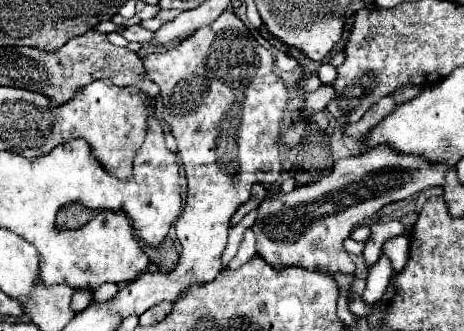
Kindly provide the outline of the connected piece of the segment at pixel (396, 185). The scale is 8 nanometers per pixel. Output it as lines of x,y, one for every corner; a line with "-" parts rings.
378,144
358,156
344,158
334,162
334,168
328,176
308,184
294,188
290,194
272,194
266,190
266,198
258,204
258,218
252,226
256,234
256,248
258,254
272,264
274,268
284,266
304,266
306,270
324,270
328,276
344,274
354,278
354,262
350,260
348,252
342,248
342,240
350,236
350,230
356,228
362,220
376,214
382,206
390,202
398,202
418,194
424,188
444,186
448,174
448,166
440,162
432,162
420,154
402,154
394,150
390,144

